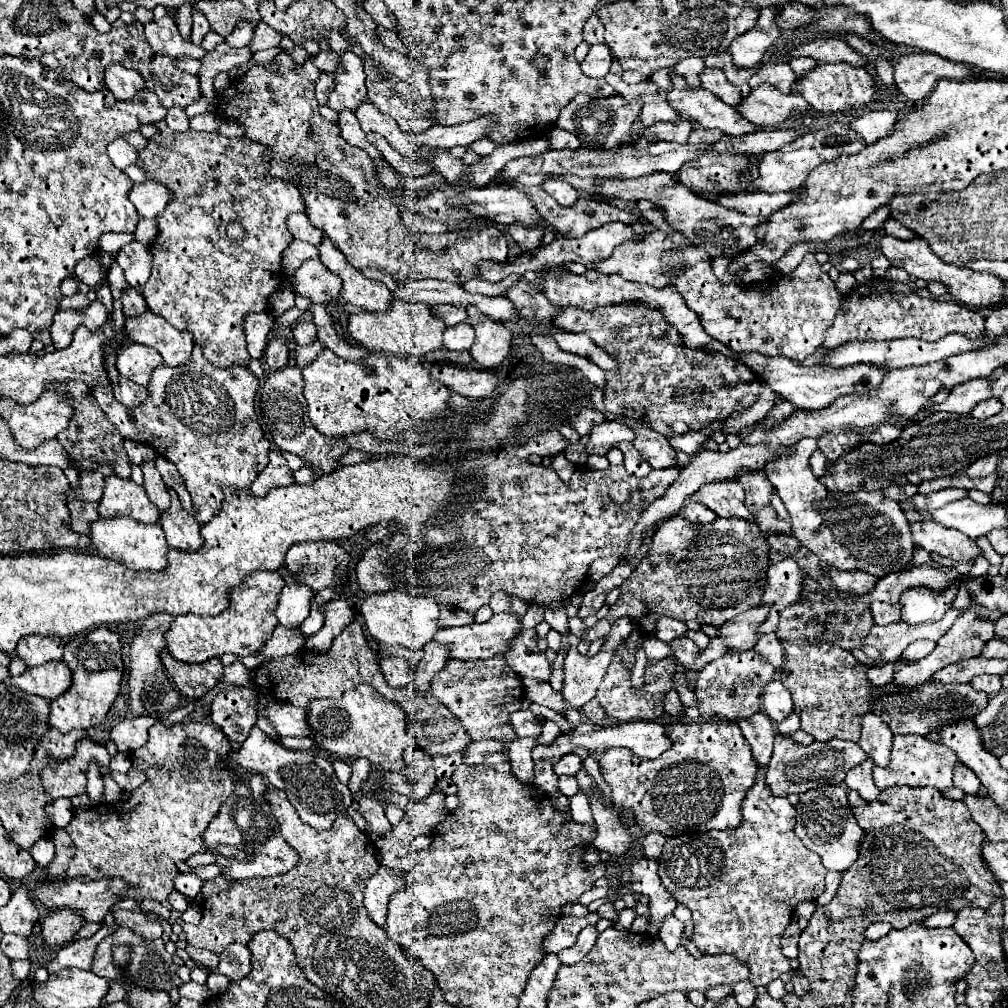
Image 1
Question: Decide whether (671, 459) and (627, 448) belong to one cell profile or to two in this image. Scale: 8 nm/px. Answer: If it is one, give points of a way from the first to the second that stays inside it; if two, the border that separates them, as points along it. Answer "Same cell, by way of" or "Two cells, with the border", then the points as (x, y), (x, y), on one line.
Two cells, with the border (633, 443), (635, 445), (635, 448), (639, 450), (640, 455), (652, 466), (652, 469)

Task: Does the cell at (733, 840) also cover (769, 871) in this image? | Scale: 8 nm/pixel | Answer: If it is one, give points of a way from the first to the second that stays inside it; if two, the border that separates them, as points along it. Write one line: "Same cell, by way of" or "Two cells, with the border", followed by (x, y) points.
Same cell, by way of (767, 871)

